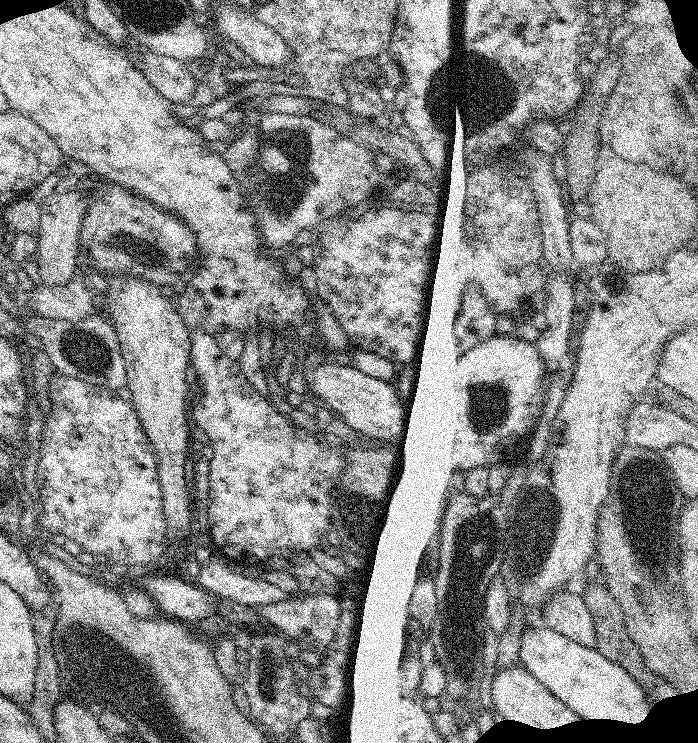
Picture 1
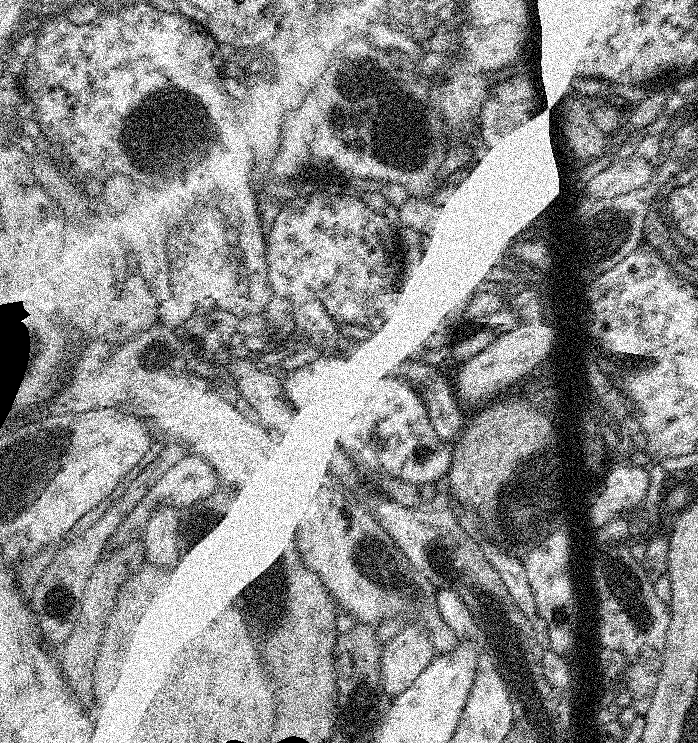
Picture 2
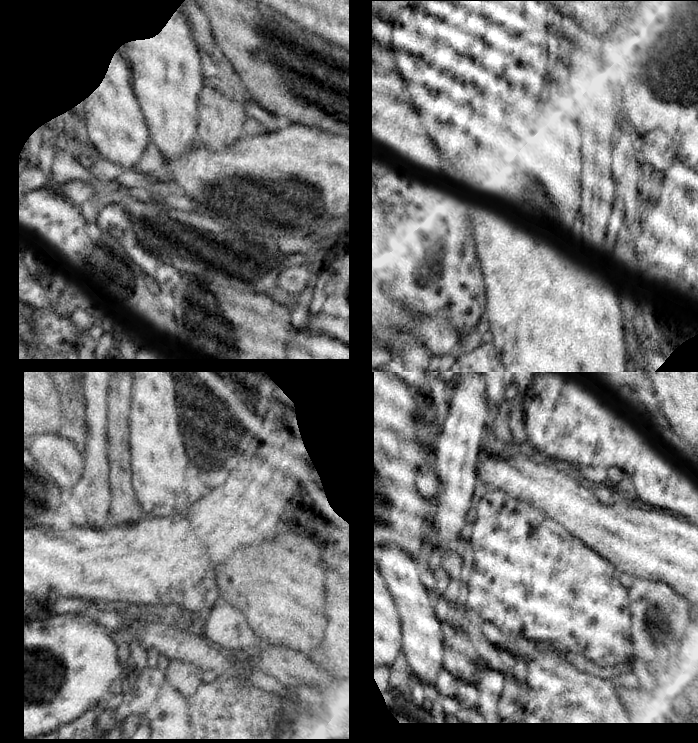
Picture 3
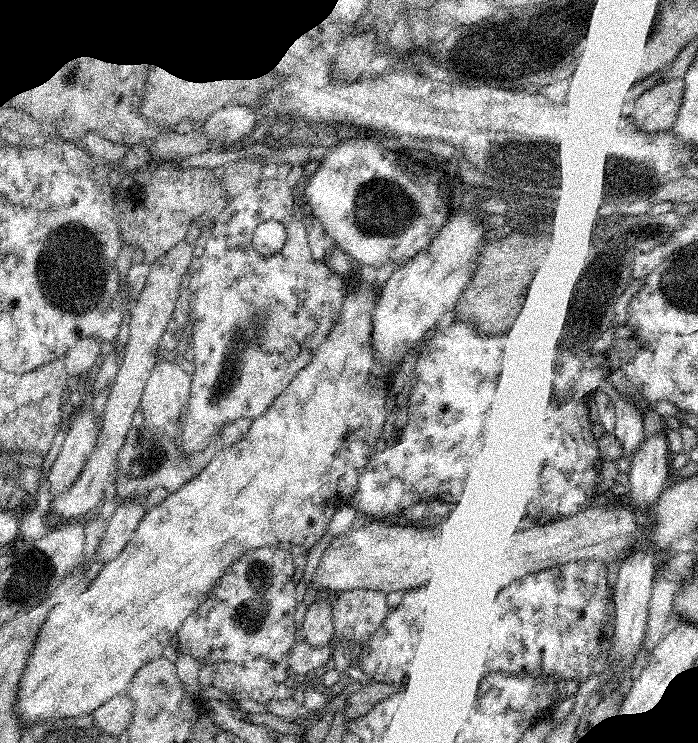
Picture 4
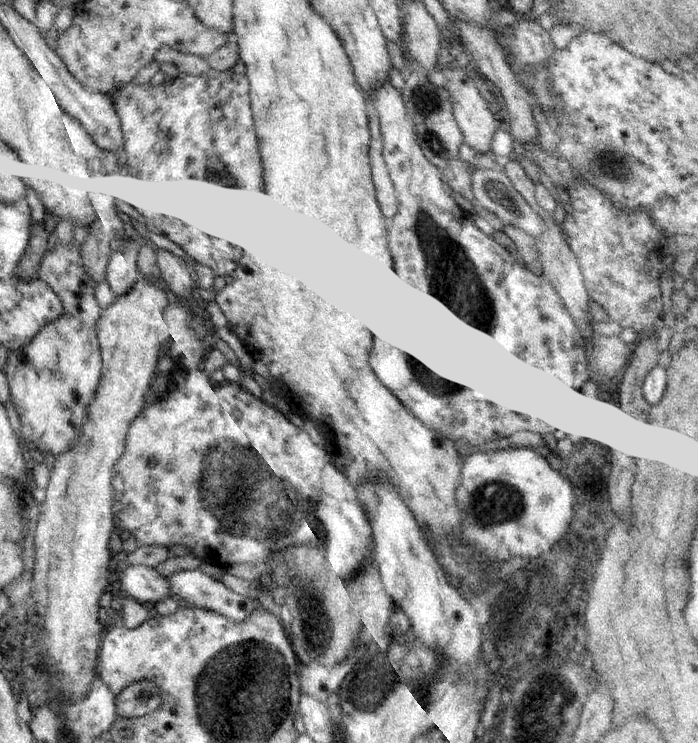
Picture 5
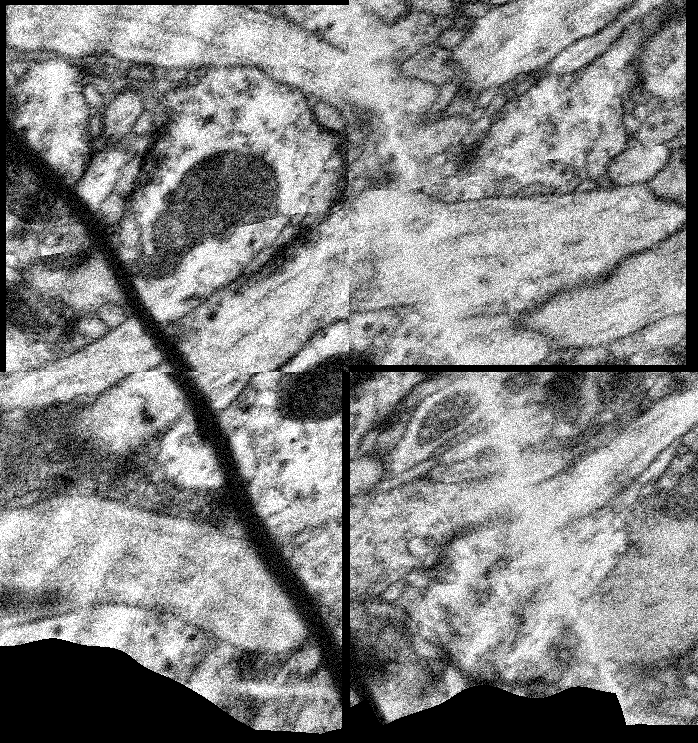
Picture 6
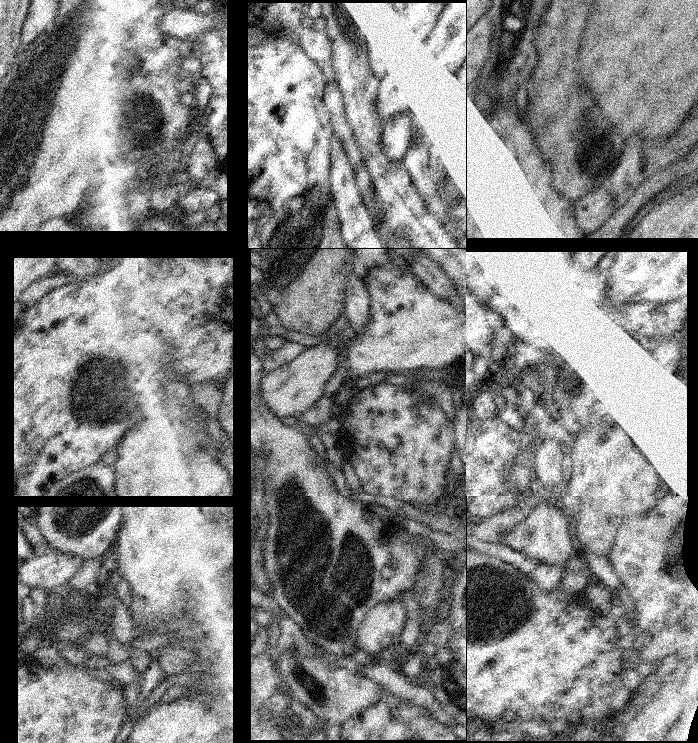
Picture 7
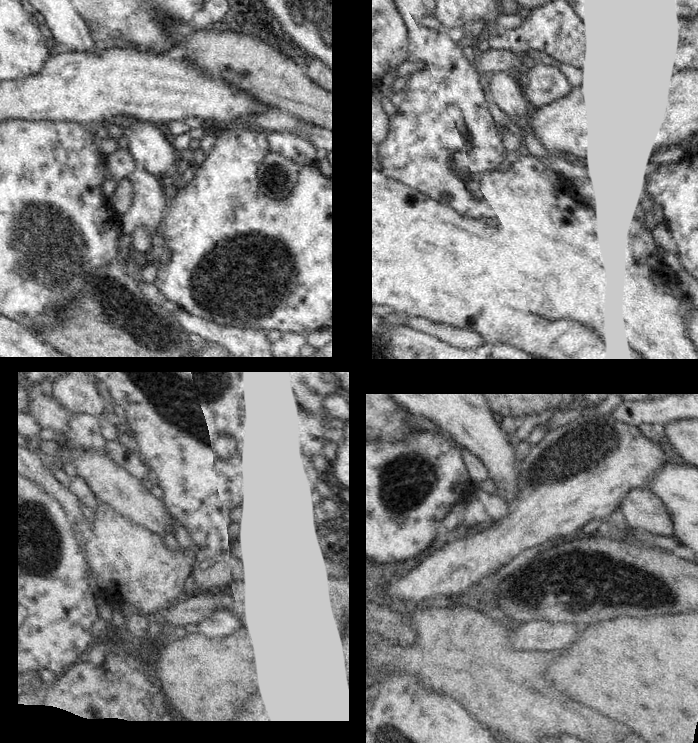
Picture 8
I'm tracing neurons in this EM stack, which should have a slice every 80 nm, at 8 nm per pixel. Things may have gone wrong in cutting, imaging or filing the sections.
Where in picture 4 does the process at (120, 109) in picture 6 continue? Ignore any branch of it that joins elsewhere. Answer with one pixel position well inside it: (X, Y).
(649, 472)

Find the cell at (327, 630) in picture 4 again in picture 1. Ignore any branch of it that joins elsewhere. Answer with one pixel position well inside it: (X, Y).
(70, 304)

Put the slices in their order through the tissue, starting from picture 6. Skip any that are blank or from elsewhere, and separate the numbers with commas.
6, 5, 8, 4, 3, 1, 2, 7

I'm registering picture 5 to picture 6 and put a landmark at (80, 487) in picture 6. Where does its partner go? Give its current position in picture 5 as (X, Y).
(575, 631)

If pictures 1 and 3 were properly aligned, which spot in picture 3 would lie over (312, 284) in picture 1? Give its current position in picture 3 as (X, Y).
(429, 143)

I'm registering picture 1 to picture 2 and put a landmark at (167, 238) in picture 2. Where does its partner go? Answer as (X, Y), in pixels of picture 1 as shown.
(526, 190)

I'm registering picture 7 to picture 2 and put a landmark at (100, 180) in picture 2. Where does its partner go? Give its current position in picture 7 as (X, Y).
(571, 571)

